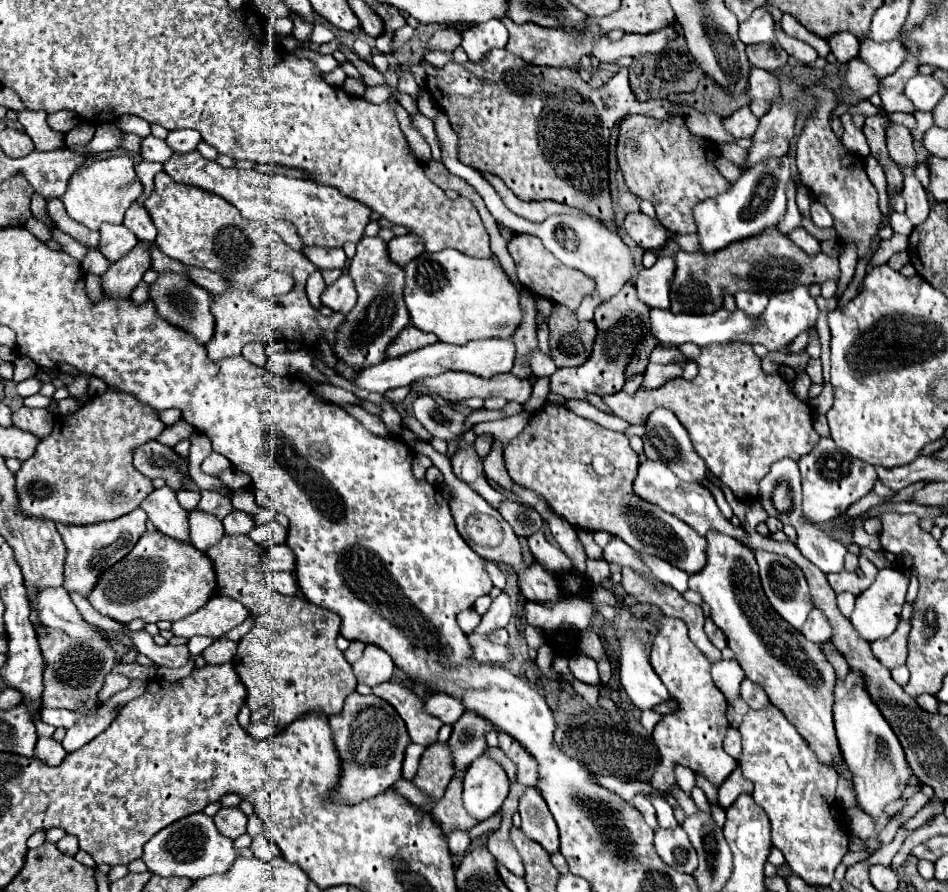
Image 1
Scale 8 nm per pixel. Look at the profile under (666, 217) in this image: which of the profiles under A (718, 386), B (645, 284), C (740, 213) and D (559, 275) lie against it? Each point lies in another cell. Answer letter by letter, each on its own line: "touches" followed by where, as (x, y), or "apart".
A: apart
B: apart
C: touches (703, 201)
D: apart

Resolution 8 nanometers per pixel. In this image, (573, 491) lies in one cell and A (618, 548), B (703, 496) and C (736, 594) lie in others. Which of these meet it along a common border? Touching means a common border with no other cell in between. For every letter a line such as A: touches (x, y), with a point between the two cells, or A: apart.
A: touches (625, 542)
B: touches (660, 507)
C: touches (706, 557)

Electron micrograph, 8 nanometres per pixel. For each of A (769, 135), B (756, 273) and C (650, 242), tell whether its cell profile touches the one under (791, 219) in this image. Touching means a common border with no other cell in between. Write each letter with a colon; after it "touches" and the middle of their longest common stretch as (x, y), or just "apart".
A: apart
B: touches (780, 230)
C: apart

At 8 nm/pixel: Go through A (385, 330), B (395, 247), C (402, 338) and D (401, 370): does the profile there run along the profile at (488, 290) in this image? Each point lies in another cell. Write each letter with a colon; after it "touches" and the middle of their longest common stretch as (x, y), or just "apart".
A: touches (403, 295)
B: touches (414, 258)
C: touches (424, 330)
D: touches (473, 340)

